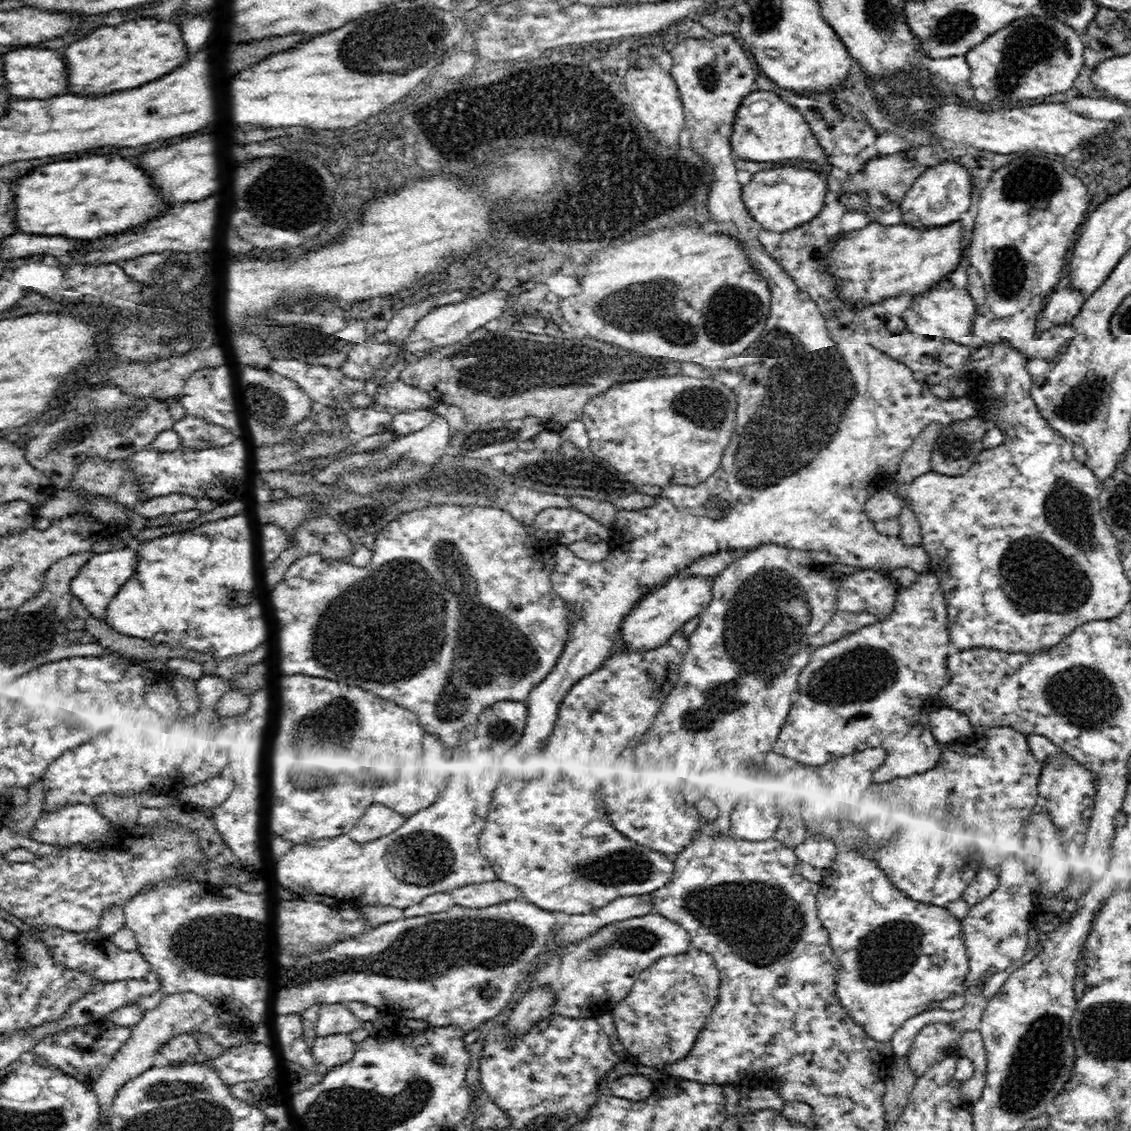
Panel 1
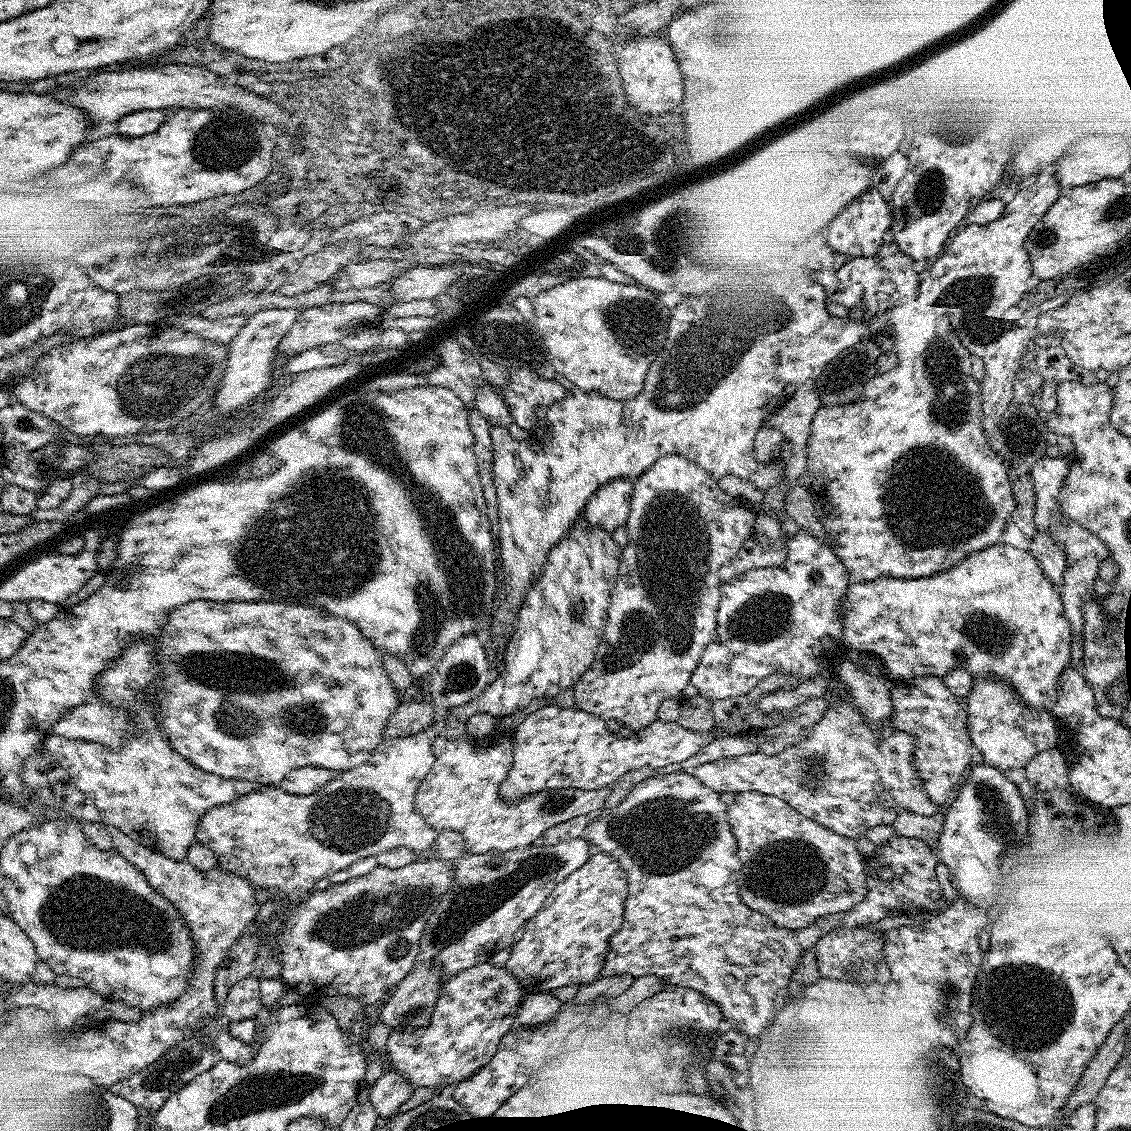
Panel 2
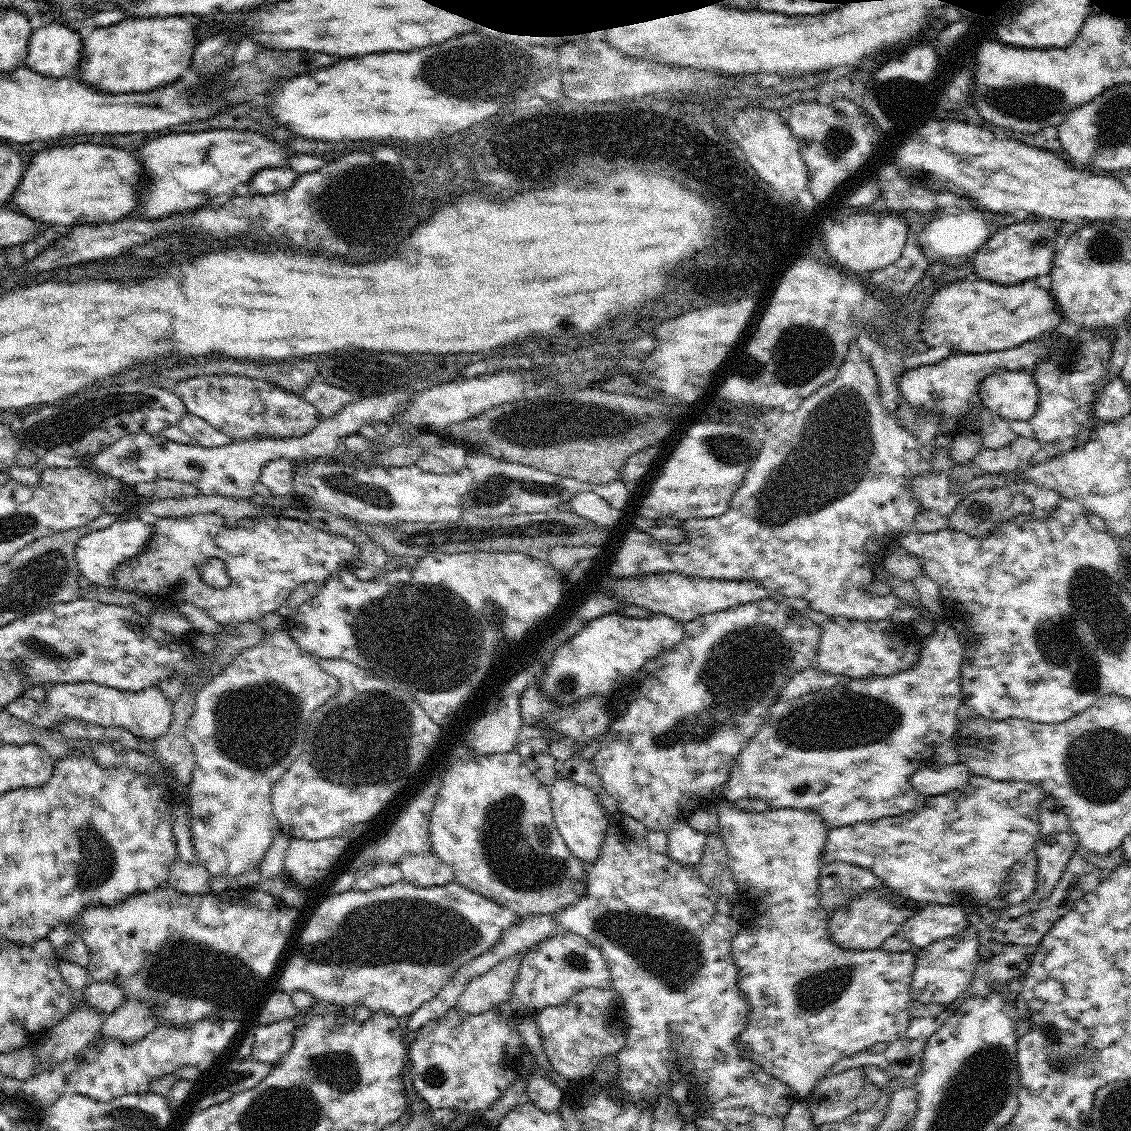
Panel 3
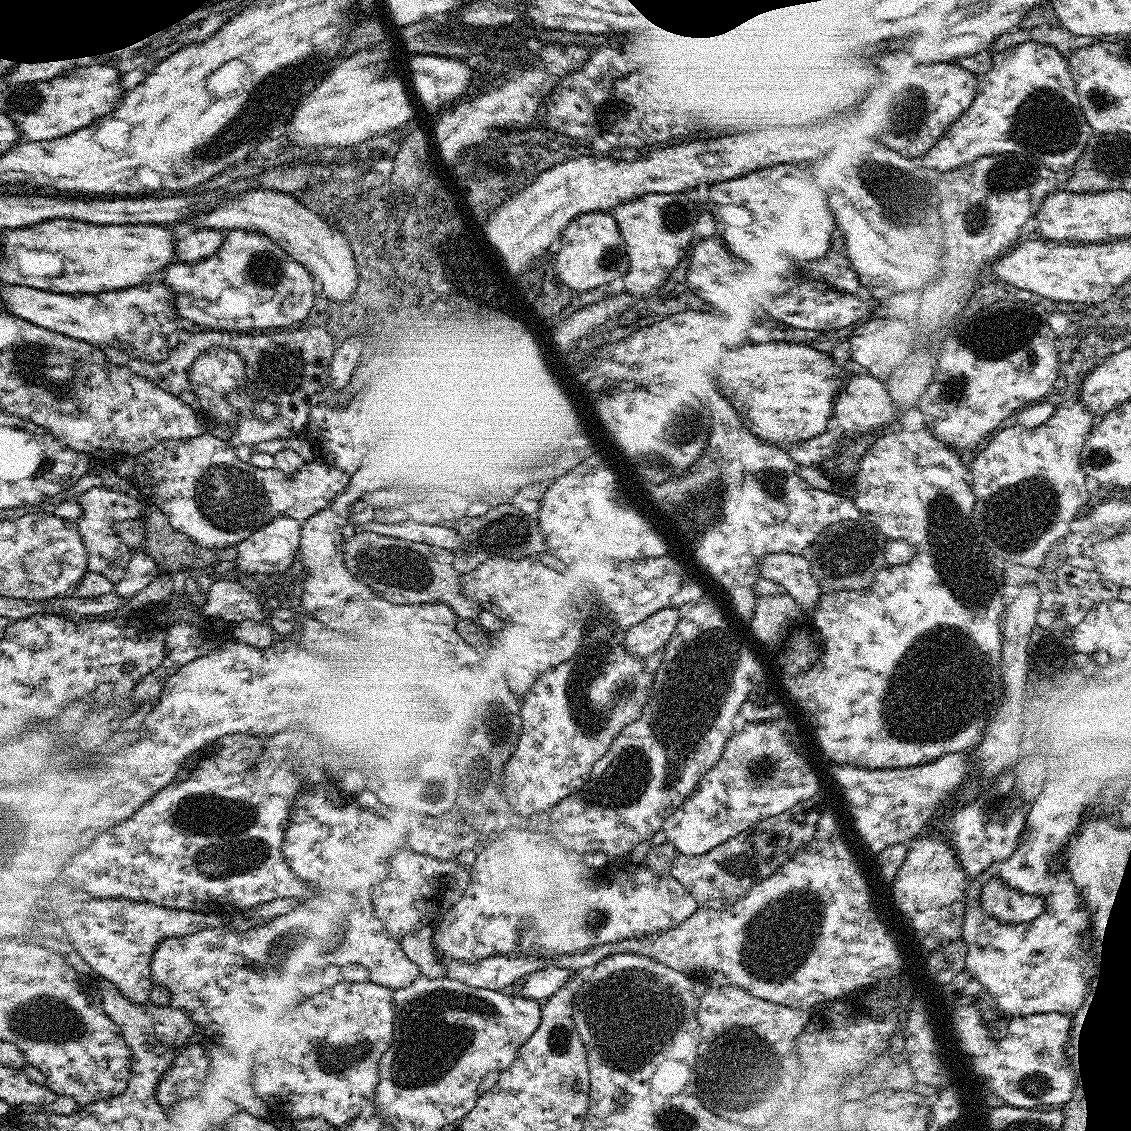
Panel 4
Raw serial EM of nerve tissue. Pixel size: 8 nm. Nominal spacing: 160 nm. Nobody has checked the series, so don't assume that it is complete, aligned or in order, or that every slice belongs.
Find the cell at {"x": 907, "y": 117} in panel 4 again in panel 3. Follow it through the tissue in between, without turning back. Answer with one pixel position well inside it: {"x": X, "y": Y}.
{"x": 1039, "y": 7}

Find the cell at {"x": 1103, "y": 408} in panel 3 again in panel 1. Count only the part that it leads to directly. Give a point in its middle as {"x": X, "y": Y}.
{"x": 1064, "y": 304}

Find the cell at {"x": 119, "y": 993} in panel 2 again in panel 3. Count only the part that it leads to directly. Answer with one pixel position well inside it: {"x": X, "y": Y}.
{"x": 397, "y": 950}

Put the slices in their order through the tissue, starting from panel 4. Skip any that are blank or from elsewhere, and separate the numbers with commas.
4, 2, 1, 3

